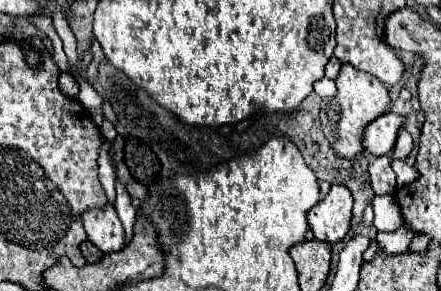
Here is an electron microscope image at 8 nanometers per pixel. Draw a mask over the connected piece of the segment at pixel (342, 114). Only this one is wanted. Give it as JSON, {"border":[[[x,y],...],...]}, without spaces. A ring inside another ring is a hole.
{"border":[[[349,63],[341,65],[341,71],[335,83],[337,83],[337,95],[331,99],[325,99],[321,105],[321,127],[323,127],[325,137],[337,151],[337,155],[355,159],[355,155],[363,153],[361,141],[363,141],[365,127],[389,109],[391,99],[385,85],[379,79],[373,79],[373,75],[369,73],[357,71]]]}

